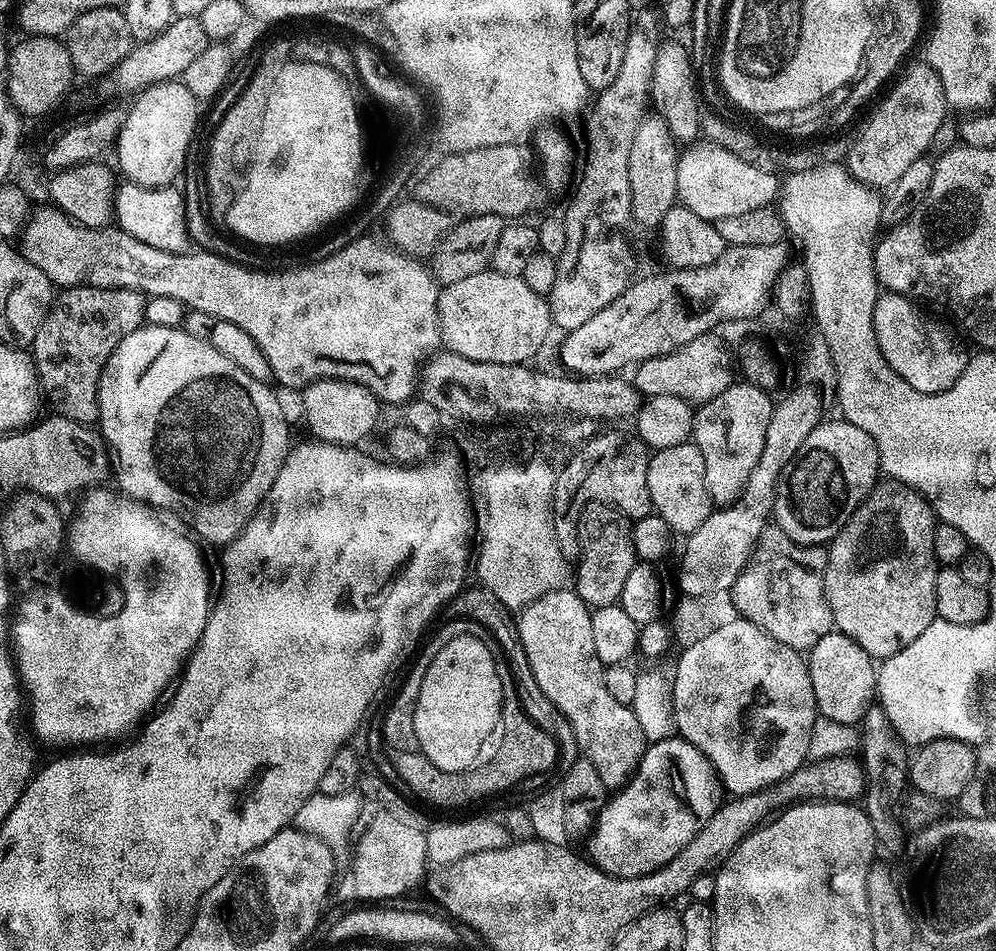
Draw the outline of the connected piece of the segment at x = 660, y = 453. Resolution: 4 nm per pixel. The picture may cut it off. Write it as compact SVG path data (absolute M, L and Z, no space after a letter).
M694 442L655 449L648 457L646 486L650 490L653 513L660 516L673 533L687 534L698 530L714 510L706 490L706 462L702 462L702 450L698 450Z

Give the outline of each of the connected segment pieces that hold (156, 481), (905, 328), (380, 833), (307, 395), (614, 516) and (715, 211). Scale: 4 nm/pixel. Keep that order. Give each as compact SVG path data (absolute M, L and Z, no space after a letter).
M145 323L138 330L134 330L134 334L126 334L126 338L118 342L114 354L110 354L102 370L98 390L98 406L100 407L98 431L110 449L110 455L114 461L114 480L120 483L117 484L119 491L132 500L140 500L161 513L173 512L174 515L181 516L186 523L192 524L191 531L201 541L209 540L212 544L227 546L247 526L248 519L260 509L260 503L266 498L270 486L274 486L274 478L278 478L278 470L282 470L282 462L290 451L288 424L284 421L280 400L271 392L272 390L269 385L258 382L258 378L250 378L250 374L238 370L238 366L234 366L230 358L218 354L218 350L214 350L214 346L210 346L207 339L194 338L194 334L190 334L182 326L171 328Z
M885 291L874 306L874 334L886 362L910 386L919 392L926 394L938 394L942 390L950 390L958 378L962 378L962 370L966 370L969 349L964 349L964 344L943 324L940 320L935 320L932 316L927 316L920 308L921 305L915 299L903 296L897 292Z
M373 811L373 816L363 825L362 831L355 837L354 851L351 853L352 860L352 884L356 887L356 892L364 902L392 902L395 896L400 896L403 892L408 892L416 883L423 881L426 876L424 866L429 863L426 852L425 833L414 826L406 826L406 822L401 822L394 818L394 814Z
M315 380L303 389L304 420L308 423L311 435L328 444L356 446L376 428L380 420L381 401L370 389L353 380Z
M587 504L580 515L580 558L574 564L574 591L587 604L589 609L601 608L617 603L622 594L622 585L630 570L637 564L636 551L632 541L633 521L625 513L611 504Z
M692 142L678 156L678 190L679 203L685 208L694 210L698 218L717 221L731 218L733 214L742 214L746 210L767 208L777 199L778 194L772 191L772 179L767 178L767 171L755 168L750 162L743 161L736 153L711 142Z

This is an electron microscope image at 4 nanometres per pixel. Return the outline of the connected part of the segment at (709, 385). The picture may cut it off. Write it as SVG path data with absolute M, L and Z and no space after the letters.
M711 332L699 335L685 346L676 348L669 355L658 358L646 359L635 367L632 383L643 397L660 397L669 394L671 397L680 397L691 404L701 404L717 397L718 394L729 388L734 382L734 362L725 342L718 336L719 333Z

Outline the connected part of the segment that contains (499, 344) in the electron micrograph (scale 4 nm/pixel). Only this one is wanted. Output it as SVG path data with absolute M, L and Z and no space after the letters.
M491 270L462 278L462 282L443 285L436 303L436 314L440 344L447 351L461 355L462 358L473 359L474 362L527 365L531 356L539 354L540 347L548 340L548 331L554 328L545 297L534 294L534 290L526 286L521 276L507 276Z

